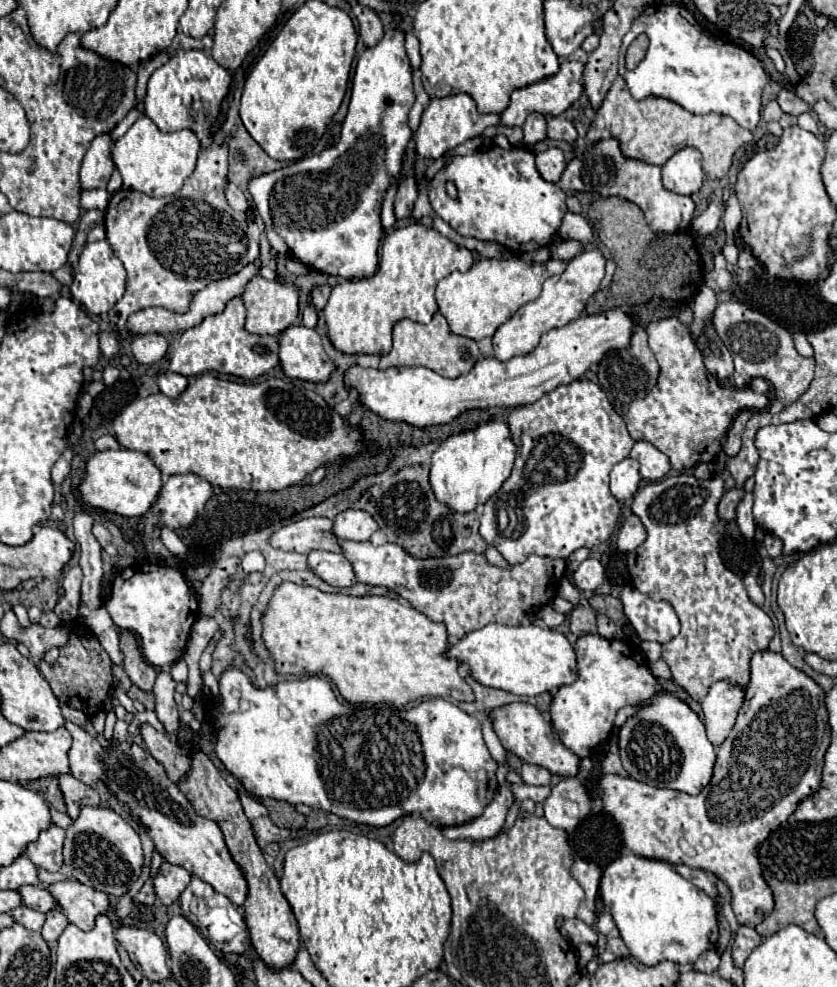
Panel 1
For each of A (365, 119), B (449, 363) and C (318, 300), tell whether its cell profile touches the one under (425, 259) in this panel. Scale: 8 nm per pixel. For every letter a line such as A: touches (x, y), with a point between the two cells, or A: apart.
A: touches (377, 263)
B: touches (403, 319)
C: touches (328, 299)

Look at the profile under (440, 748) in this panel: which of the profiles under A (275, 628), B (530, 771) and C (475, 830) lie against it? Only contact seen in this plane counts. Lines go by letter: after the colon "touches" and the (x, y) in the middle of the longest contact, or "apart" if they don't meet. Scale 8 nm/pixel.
A: touches (402, 707)
B: apart
C: touches (474, 818)

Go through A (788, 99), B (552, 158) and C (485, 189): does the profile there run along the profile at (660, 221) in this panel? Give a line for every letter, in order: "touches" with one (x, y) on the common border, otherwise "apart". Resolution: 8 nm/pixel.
A: apart
B: touches (563, 171)
C: touches (561, 189)

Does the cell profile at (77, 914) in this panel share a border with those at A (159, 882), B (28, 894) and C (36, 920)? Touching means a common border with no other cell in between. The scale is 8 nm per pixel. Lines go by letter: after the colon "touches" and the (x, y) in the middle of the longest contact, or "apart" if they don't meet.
A: apart
B: touches (52, 896)
C: apart

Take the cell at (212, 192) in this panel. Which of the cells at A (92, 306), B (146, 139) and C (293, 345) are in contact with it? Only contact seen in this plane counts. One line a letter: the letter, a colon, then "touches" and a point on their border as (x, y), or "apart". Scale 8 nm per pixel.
A: touches (125, 277)
B: touches (166, 195)
C: apart

